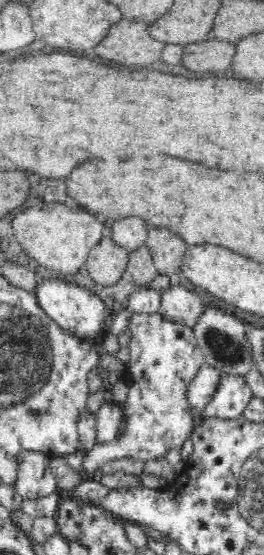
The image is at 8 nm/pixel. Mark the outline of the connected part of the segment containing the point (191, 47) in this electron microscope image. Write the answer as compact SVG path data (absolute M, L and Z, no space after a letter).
M212 36L206 40L187 43L183 48L182 63L194 71L226 69L236 55L236 43L214 39Z

